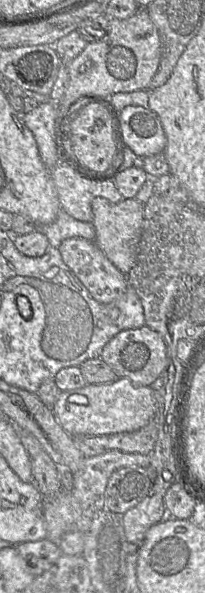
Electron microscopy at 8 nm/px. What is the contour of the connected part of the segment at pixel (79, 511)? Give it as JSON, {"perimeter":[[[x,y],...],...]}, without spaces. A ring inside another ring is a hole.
{"perimeter":[[[109,450],[103,454],[85,457],[83,466],[73,474],[73,488],[66,490],[51,500],[44,500],[43,515],[46,524],[46,539],[58,545],[63,535],[69,532],[86,531],[93,516],[105,509],[105,492],[111,474],[122,467],[150,467],[150,456],[139,453],[125,453],[119,450]]]}

